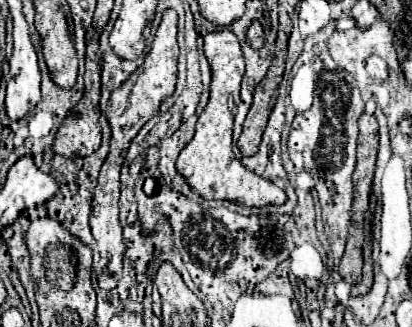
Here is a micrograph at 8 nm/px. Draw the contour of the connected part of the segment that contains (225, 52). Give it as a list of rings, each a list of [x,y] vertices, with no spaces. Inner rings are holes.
[[[215,31],[205,35],[205,57],[211,65],[211,97],[205,111],[199,115],[193,139],[181,149],[177,157],[177,173],[189,183],[193,193],[203,199],[227,199],[245,207],[265,207],[283,205],[287,195],[277,185],[245,171],[231,151],[231,131],[233,117],[237,113],[240,99],[240,85],[245,73],[245,61],[241,53],[239,39],[231,31]]]

